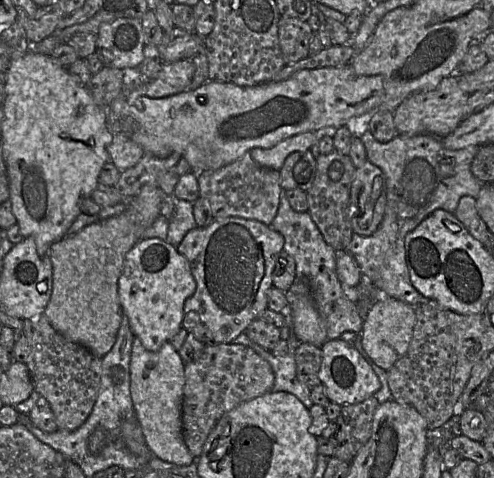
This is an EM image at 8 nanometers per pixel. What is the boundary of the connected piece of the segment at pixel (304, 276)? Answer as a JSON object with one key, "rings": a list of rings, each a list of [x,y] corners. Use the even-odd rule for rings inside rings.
{"rings":[[[282,191],[277,214],[270,225],[284,238],[283,251],[288,253],[296,264],[296,281],[304,282],[312,300],[326,323],[328,340],[339,339],[341,334],[361,332],[364,319],[360,316],[356,301],[356,289],[344,288],[336,274],[336,251],[326,243],[320,230],[307,212],[294,211]]]}

